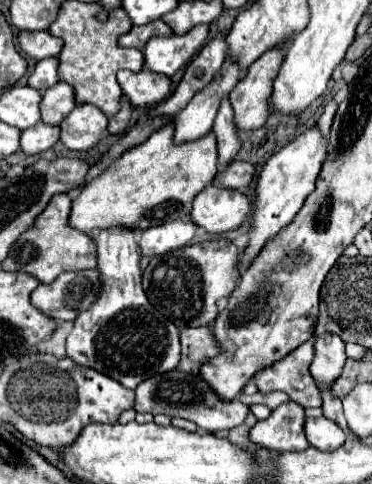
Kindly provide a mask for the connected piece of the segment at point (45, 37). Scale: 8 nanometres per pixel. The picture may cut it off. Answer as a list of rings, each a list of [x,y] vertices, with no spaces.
[[[20,32],[18,42],[22,50],[36,60],[42,60],[46,56],[58,56],[64,44],[60,38],[52,36],[50,32]]]

